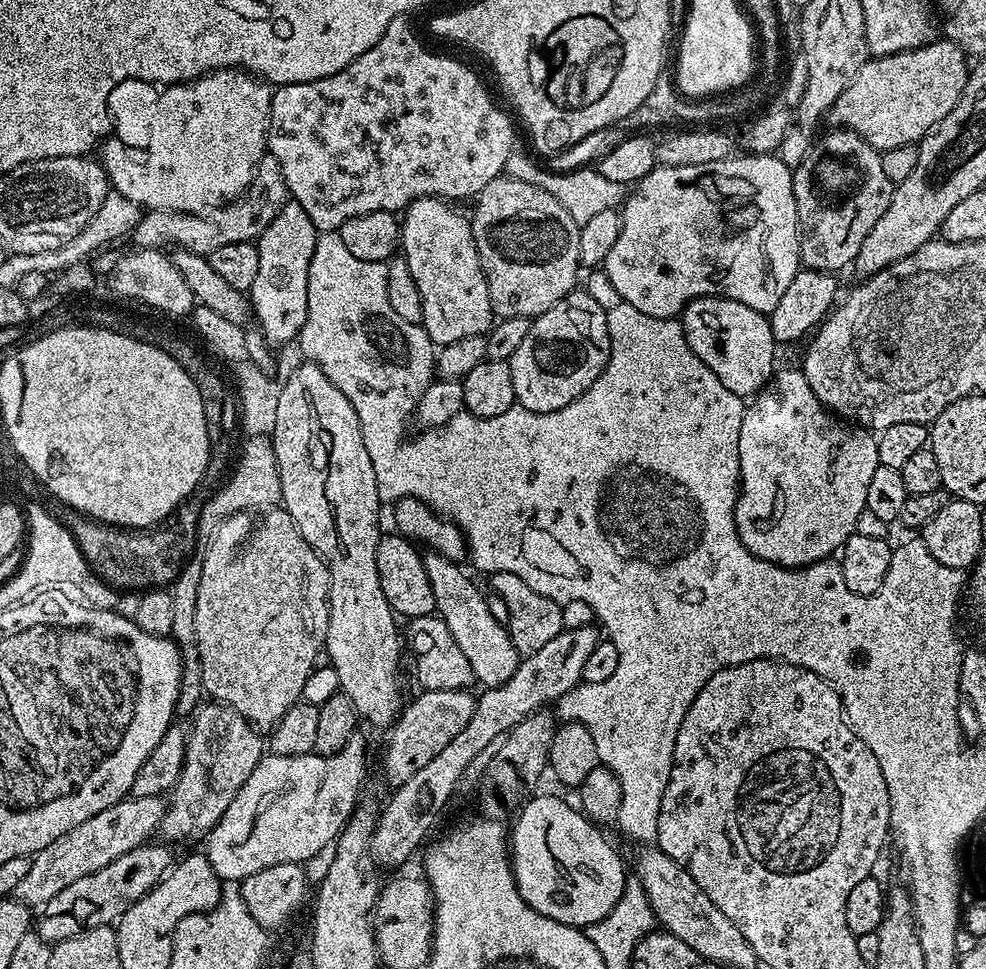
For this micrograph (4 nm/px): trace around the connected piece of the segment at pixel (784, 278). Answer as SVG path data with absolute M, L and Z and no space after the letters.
M737 154L729 155L727 160L719 160L718 162L702 162L702 166L670 166L665 168L657 166L653 168L650 174L646 174L646 178L642 178L636 185L627 193L620 213L620 232L614 238L614 246L610 246L610 254L606 254L602 269L606 274L606 278L610 280L610 285L614 286L620 295L621 301L630 306L635 306L636 309L642 310L642 314L650 314L650 318L662 318L663 320L671 320L679 317L683 313L684 308L694 298L699 296L724 296L728 300L734 302L742 302L742 306L750 306L750 310L758 310L765 314L771 314L774 306L778 306L778 301L782 299L782 294L786 294L786 289L790 286L790 282L794 282L797 272L801 271L802 265L800 262L800 225L796 222L796 203L794 202L794 186L792 185L793 169L786 166L786 162L782 162L779 155L776 154L743 154L744 156L736 156Z

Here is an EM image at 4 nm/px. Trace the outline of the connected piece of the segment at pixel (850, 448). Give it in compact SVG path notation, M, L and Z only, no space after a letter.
M799 367L784 368L781 372L779 369L772 379L751 397L750 403L744 409L742 430L738 434L738 458L740 459L740 487L736 497L736 509L732 513L742 546L746 546L750 554L771 564L781 564L784 568L804 568L807 564L827 560L833 554L839 553L849 536L856 531L855 523L858 516L866 509L866 489L870 486L870 477L880 465L876 436L859 426L849 426L830 414L814 394L814 390L810 390L810 382L806 382L803 371Z

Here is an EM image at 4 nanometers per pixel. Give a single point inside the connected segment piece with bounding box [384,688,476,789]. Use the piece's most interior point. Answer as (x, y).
(429, 722)

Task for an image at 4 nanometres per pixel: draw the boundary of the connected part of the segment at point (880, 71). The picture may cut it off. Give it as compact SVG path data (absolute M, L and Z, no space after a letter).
M938 38L933 44L927 44L921 48L914 50L906 50L898 54L890 54L889 56L878 56L870 58L862 66L862 70L858 70L858 74L852 80L850 86L846 86L846 90L842 90L842 94L838 94L838 102L834 102L834 106L828 111L826 120L829 125L835 126L840 130L847 130L858 134L861 138L868 143L868 145L880 152L890 150L894 146L906 146L907 144L915 144L924 139L937 124L942 122L942 118L946 118L946 114L950 114L950 110L954 110L954 106L958 102L958 98L962 98L962 90L968 81L968 74L970 71L970 64L967 64L966 53L954 43L953 40L947 38Z

